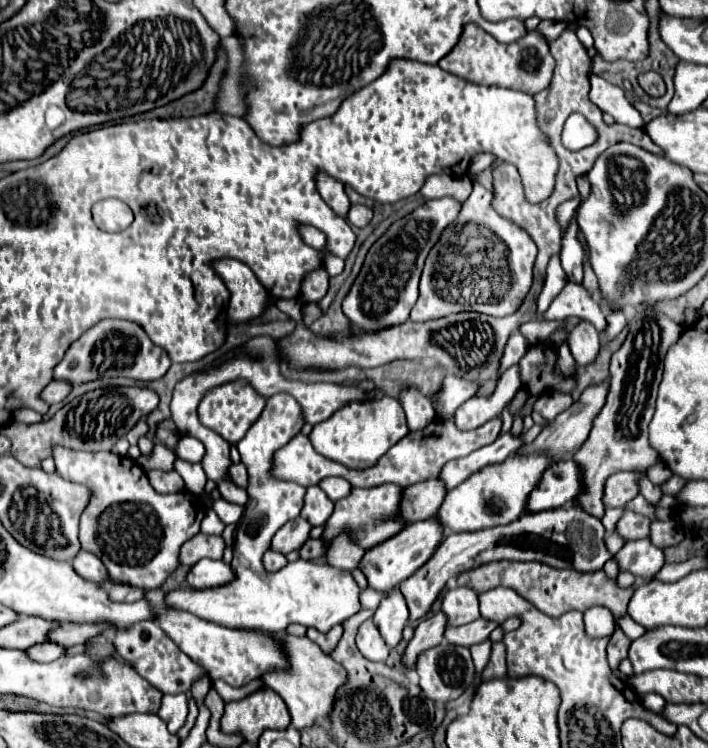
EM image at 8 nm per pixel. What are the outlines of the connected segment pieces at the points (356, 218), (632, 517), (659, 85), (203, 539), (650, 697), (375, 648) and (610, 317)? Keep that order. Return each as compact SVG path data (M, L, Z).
M351 206L347 220L357 228L365 228L371 222L371 216L373 216L371 208L367 208L367 206Z
M625 510L625 514L621 516L621 520L617 522L615 532L625 542L631 542L631 540L647 538L649 536L649 524L651 524L651 520L647 516L641 516L641 514L635 514L635 512L627 512Z
M639 76L639 84L651 96L663 96L665 92L665 82L661 76Z
M195 534L191 540L187 540L181 548L181 564L193 566L201 558L211 558L211 560L221 560L225 550L225 540L223 536L213 536L213 534Z
M645 694L643 698L641 698L641 704L647 708L647 710L651 710L651 712L663 712L663 708L665 708L665 700L659 696L659 694Z
M365 620L359 626L359 634L357 634L357 648L361 650L361 654L373 662L383 662L389 656L389 648L385 644L385 640L381 638L377 626L373 624L373 620Z
M609 312L607 314L607 340L613 340L627 324L627 318L625 318L625 312Z

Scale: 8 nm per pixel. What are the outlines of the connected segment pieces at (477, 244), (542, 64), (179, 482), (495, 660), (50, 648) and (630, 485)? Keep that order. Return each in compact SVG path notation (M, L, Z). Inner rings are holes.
M475 180L473 186L473 194L463 204L457 220L445 228L427 256L421 276L421 296L411 310L413 322L443 318L463 310L509 316L521 306L531 288L537 246L525 230L503 220L491 208L493 192L485 190Z
M467 24L461 34L461 40L445 58L441 58L439 66L475 84L489 84L489 86L521 90L527 94L537 94L539 90L549 86L555 60L549 54L549 44L535 30L527 32L517 42L499 44L491 34L481 30L477 24Z
M149 470L147 472L151 486L161 494L173 494L183 490L183 478L177 472L163 472L163 470Z
M493 642L493 652L489 658L489 664L483 670L483 680L489 678L499 678L507 674L507 666L505 666L505 644L503 642Z
M35 644L35 648L27 648L25 652L27 652L27 656L31 656L31 660L53 662L53 660L63 656L65 648L61 648L57 644Z
M615 472L605 482L603 504L607 508L613 508L613 506L621 506L623 508L637 494L639 494L637 476L633 472Z

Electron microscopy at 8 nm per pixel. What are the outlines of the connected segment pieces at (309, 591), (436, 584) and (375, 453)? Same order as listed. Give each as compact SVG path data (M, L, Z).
M279 392L267 400L267 406L261 412L259 420L255 420L255 424L237 444L241 462L247 466L249 472L249 502L245 504L245 512L235 532L235 556L231 562L235 578L217 588L179 588L167 592L167 608L179 608L227 628L251 628L263 632L285 632L291 622L303 624L307 628L313 626L319 632L329 632L335 624L341 624L361 610L359 586L347 570L339 570L313 560L291 562L279 572L267 572L263 566L262 557L270 548L272 537L283 522L297 518L303 506L305 488L269 476L273 452L285 446L295 434L299 434L303 424L305 420L301 408L291 394Z
M567 504L537 514L523 514L519 520L505 526L485 528L479 532L449 534L435 550L435 556L431 556L431 560L423 564L423 568L419 568L411 578L399 584L407 600L409 622L415 622L429 612L431 604L437 600L439 592L445 588L451 576L459 576L461 572L467 572L481 564L489 564L497 560L519 560L519 562L535 560L551 568L599 572L603 564L611 558L611 554L603 544L603 532L605 528L601 520L585 514L581 508L573 504Z
M385 396L381 400L355 400L353 404L339 408L339 412L335 412L329 420L315 424L309 438L313 442L313 448L325 458L361 470L377 464L377 460L407 432L409 428L401 404L395 398Z

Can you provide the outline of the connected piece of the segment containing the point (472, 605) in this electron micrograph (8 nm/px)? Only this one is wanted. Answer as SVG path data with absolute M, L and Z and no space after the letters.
M465 586L447 590L447 594L443 596L441 610L447 616L447 628L469 624L481 616L477 592L473 592L471 588L465 588Z

